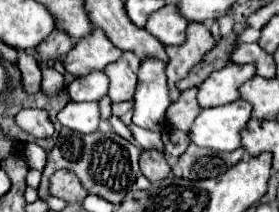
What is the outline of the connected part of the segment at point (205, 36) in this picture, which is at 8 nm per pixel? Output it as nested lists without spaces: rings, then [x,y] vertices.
[[[190,22],[188,24],[188,38],[180,46],[168,46],[168,90],[170,90],[170,100],[176,102],[180,96],[180,90],[176,88],[176,82],[186,78],[188,72],[202,62],[202,58],[216,46],[214,36],[210,30],[200,24],[200,22]]]

